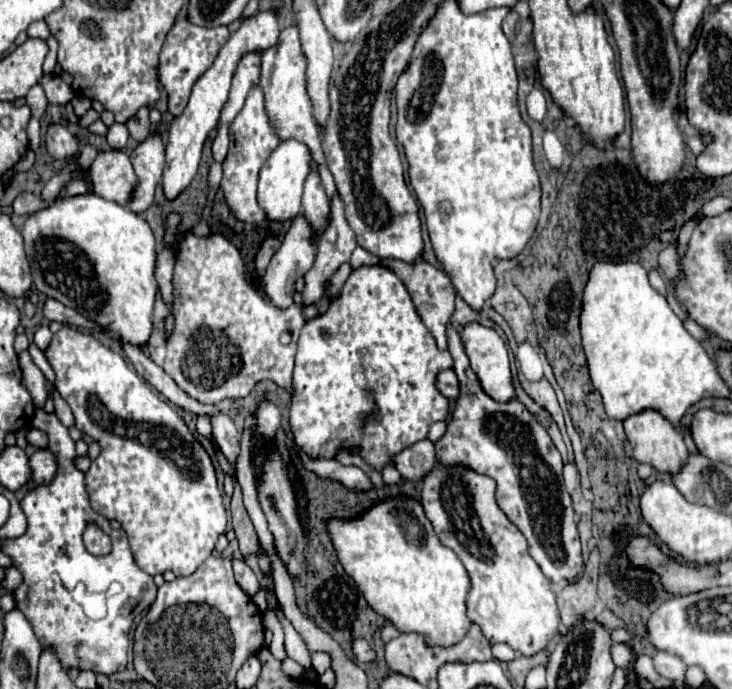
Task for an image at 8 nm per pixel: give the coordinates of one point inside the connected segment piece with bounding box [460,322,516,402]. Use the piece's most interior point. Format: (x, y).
(488, 356)

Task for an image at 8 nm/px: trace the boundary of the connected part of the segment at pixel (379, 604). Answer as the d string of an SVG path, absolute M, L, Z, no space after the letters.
M398 496L390 498L372 510L368 510L362 518L356 520L328 520L328 534L332 534L332 542L336 546L340 564L352 576L358 590L364 594L368 604L384 618L388 618L400 632L416 632L424 636L428 646L454 646L458 644L468 628L472 626L466 616L466 596L470 590L470 576L460 562L460 558L442 546L436 538L436 532L428 518L424 516L422 504L418 500Z

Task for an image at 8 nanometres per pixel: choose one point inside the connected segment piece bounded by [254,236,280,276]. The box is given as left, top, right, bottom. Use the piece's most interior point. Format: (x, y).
(270, 245)

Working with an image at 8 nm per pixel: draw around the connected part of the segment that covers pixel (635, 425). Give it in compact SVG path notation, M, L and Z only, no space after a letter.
M644 410L640 414L634 414L624 420L624 430L632 444L634 458L640 464L650 464L654 470L658 470L662 474L670 474L670 476L678 474L682 470L682 466L686 464L688 448L680 436L680 432L662 414L656 414L654 410Z

